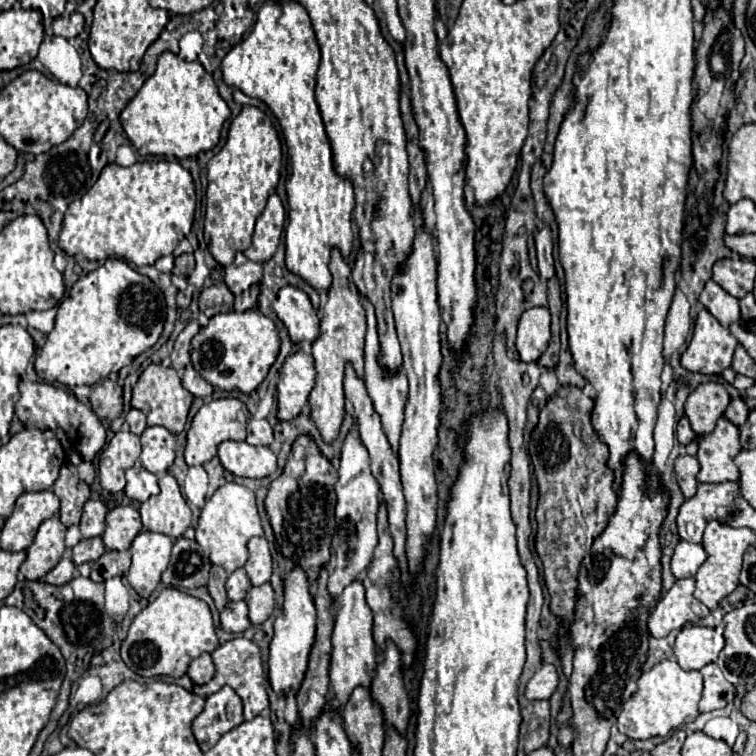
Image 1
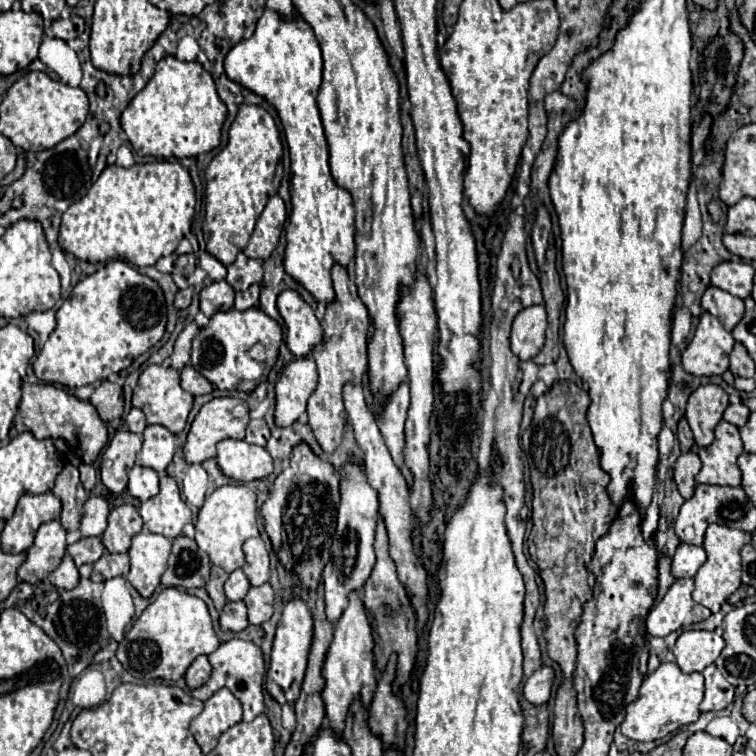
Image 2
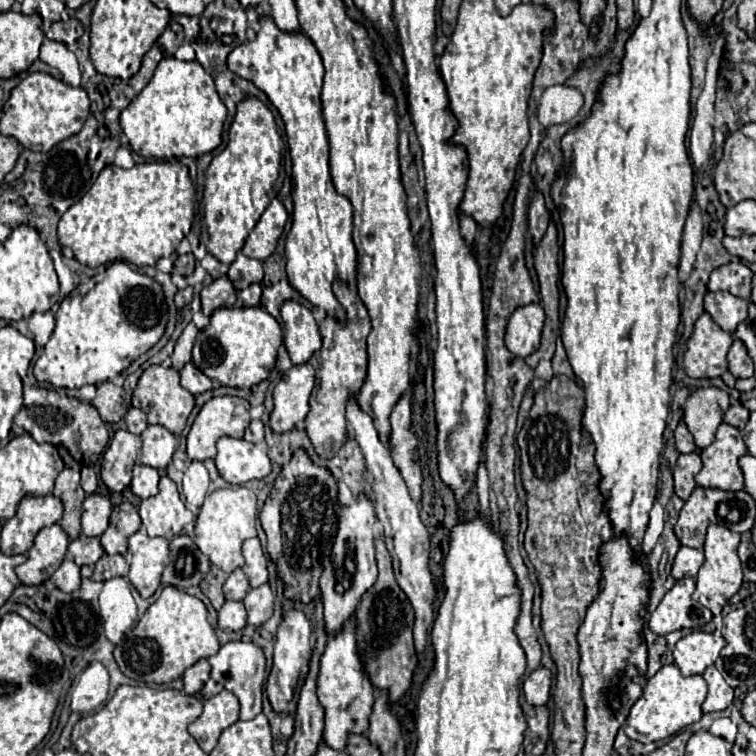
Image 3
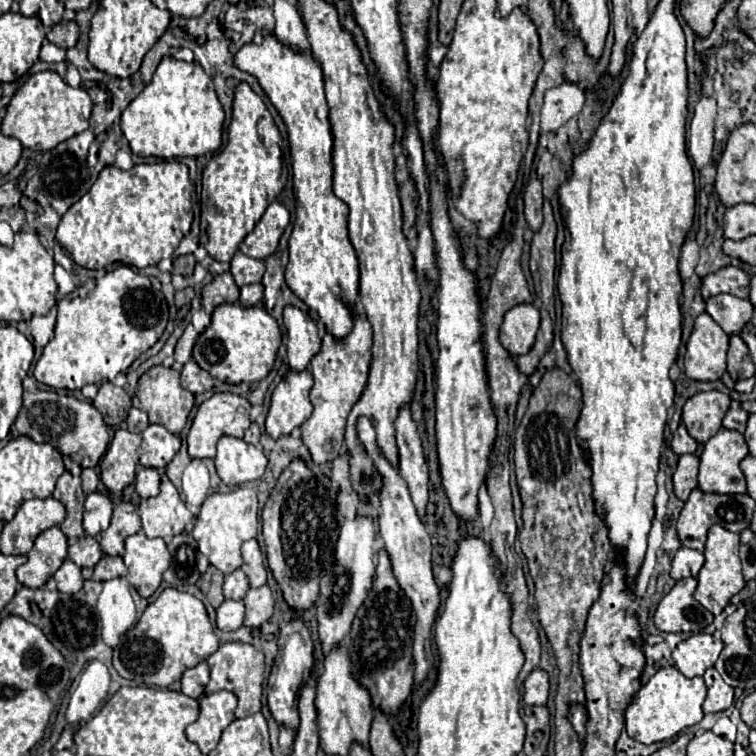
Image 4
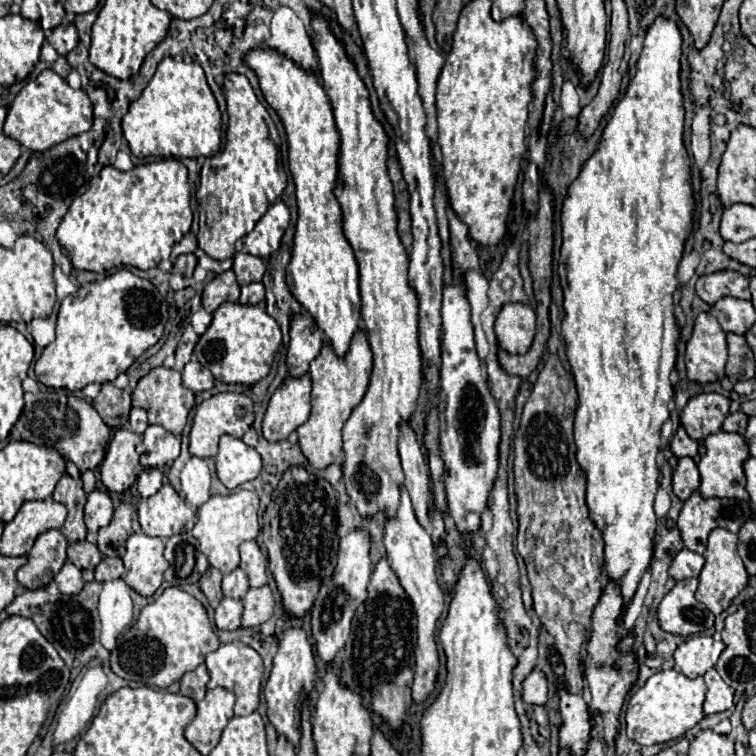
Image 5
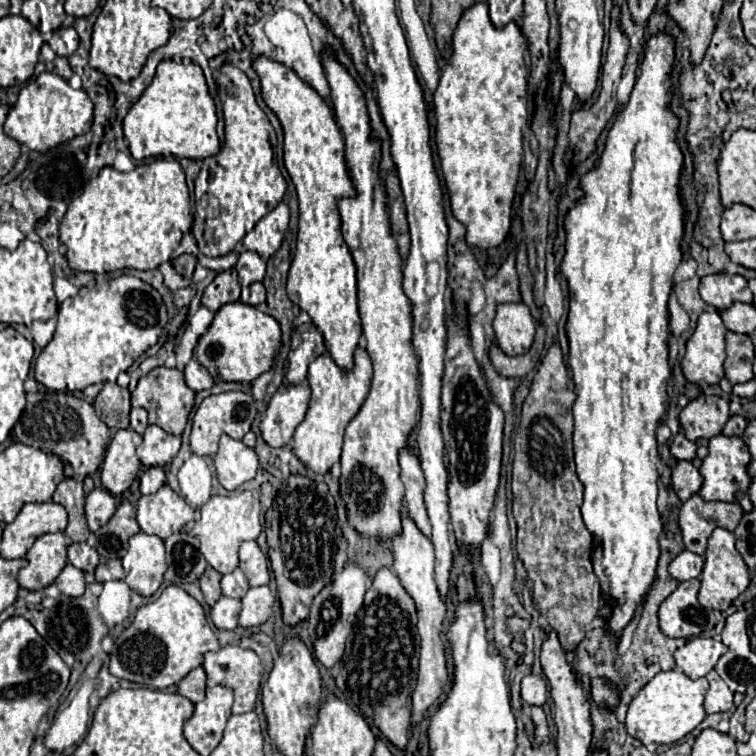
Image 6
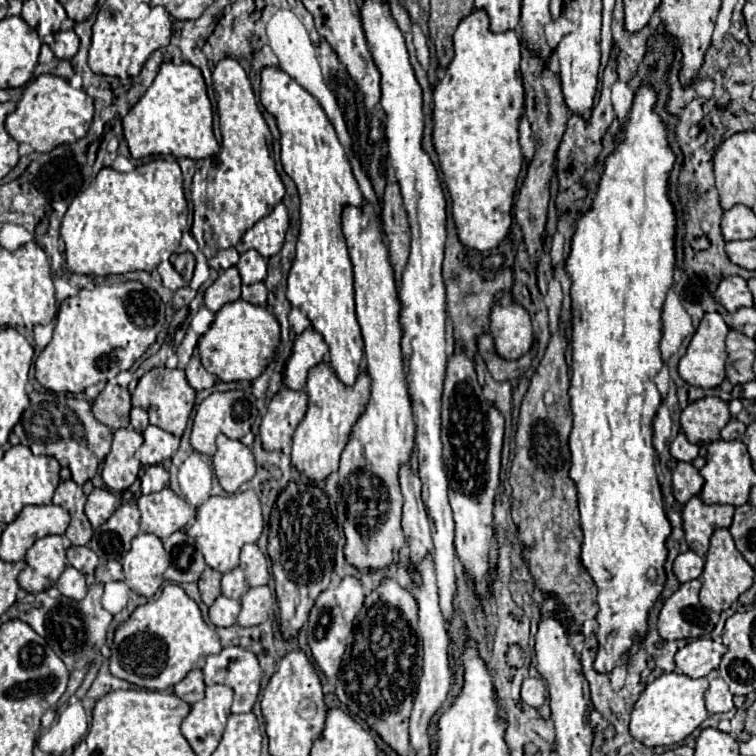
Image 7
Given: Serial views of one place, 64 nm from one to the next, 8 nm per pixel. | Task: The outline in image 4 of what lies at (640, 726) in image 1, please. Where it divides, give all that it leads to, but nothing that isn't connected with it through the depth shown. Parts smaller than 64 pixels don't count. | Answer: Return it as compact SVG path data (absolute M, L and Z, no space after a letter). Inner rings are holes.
M660 668L648 684L644 684L626 710L626 732L632 740L642 744L662 742L674 738L682 728L694 726L702 720L702 702L706 698L706 684L700 676L686 678L678 668Z

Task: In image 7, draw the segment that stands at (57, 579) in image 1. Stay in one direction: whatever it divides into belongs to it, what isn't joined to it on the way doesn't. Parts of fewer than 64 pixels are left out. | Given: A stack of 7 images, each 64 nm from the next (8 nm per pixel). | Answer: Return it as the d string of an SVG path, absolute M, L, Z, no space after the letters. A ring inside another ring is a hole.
M68 566L62 576L56 580L56 588L60 590L60 594L70 596L72 600L82 600L82 596L86 596L86 580L84 574L78 572L76 568Z

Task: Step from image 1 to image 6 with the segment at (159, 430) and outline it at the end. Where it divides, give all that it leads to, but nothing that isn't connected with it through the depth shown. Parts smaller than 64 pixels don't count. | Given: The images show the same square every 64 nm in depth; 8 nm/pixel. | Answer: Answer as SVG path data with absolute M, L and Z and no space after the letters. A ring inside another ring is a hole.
M148 426L144 442L136 448L136 454L144 466L166 466L180 450L180 438L164 432L160 426Z

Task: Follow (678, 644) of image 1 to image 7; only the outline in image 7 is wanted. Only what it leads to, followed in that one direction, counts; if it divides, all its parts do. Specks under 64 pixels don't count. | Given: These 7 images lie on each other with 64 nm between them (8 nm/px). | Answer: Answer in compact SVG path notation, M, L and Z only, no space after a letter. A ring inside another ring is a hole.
M692 640L682 650L676 652L674 661L676 668L690 676L690 678L702 678L708 676L712 670L718 670L720 658L724 656L726 646L716 640Z

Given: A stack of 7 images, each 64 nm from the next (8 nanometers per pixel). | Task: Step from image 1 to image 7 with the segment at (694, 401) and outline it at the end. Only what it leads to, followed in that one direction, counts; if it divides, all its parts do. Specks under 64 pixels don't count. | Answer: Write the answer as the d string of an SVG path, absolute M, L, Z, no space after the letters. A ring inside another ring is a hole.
M702 398L690 402L682 410L680 424L692 444L710 444L720 438L720 430L730 418L728 402L720 398Z

